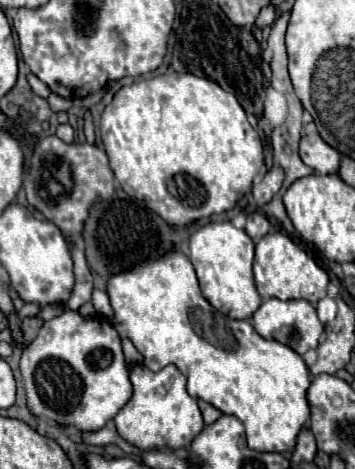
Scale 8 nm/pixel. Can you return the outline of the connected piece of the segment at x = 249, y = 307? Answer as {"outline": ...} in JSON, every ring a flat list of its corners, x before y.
{"outline":[[210,222,198,228,190,236,190,262,196,270,204,298,222,314,236,320,250,318,262,304,256,292,252,262,254,262,254,242,252,238,236,228,232,222]]}

